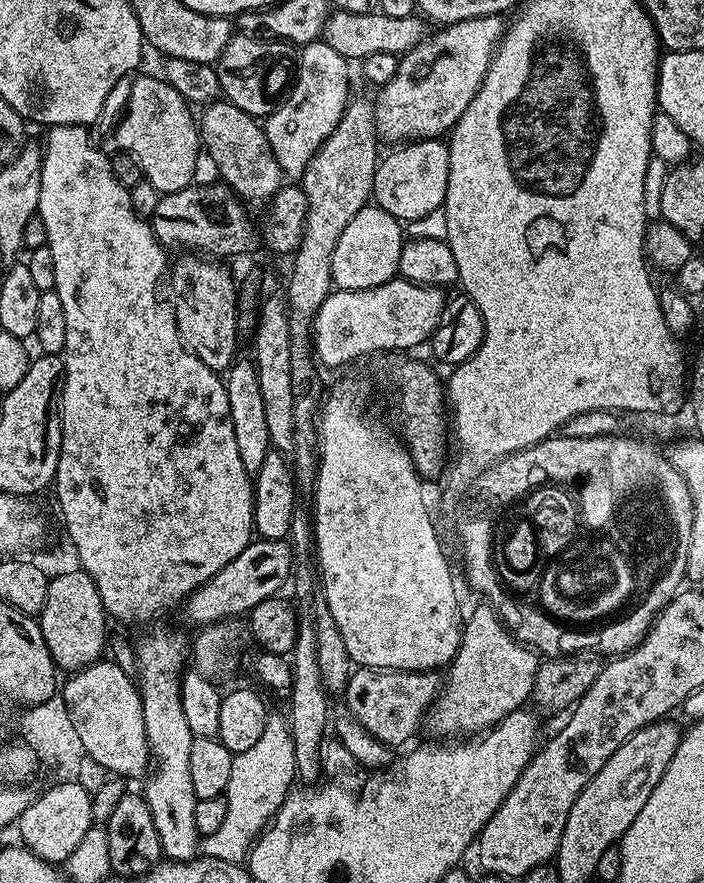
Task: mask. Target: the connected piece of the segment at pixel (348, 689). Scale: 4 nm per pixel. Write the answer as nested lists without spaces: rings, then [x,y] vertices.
[[[357,667],[351,673],[348,684],[342,691],[342,698],[346,705],[346,711],[354,717],[358,722],[370,730],[370,734],[374,734],[381,744],[389,746],[397,746],[396,744],[407,745],[412,735],[419,730],[420,724],[425,723],[426,713],[431,709],[432,704],[436,701],[436,697],[442,687],[442,680],[435,671],[431,672],[396,672],[393,668],[365,668]]]

